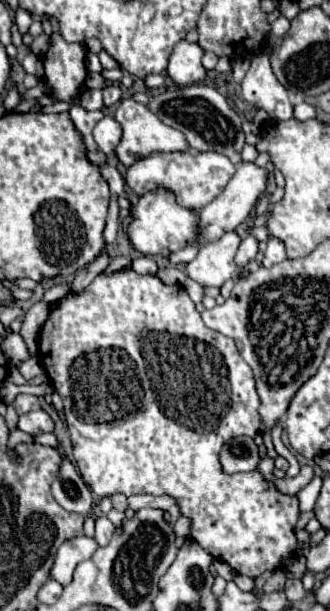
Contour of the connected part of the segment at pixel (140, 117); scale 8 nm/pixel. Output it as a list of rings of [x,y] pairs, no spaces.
[[[126,98],[120,102],[120,106],[114,112],[114,120],[122,126],[122,140],[116,146],[116,154],[118,160],[124,166],[134,164],[138,158],[150,154],[150,152],[172,152],[172,150],[188,150],[186,146],[186,138],[182,138],[182,132],[162,124],[154,114],[150,114],[150,110],[146,110],[144,104],[134,102],[132,98]]]

